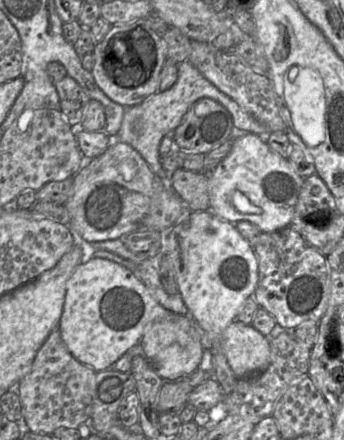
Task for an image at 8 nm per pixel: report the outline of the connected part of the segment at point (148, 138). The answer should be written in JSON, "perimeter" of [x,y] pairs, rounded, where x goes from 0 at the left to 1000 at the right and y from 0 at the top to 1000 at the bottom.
{"perimeter":[[[549,139],[517,145],[517,177],[509,191],[480,207],[456,207],[413,234],[363,243],[352,289],[334,311],[352,323],[375,327],[427,368],[445,393],[468,409],[491,407],[480,400],[465,368],[462,332],[483,307],[503,305],[523,284],[535,261],[555,241],[584,223],[613,223],[651,241],[674,264],[677,300],[672,314],[692,314],[709,305],[747,305],[756,314],[776,316],[791,300],[730,259],[715,255],[677,225],[642,209],[608,186],[587,166]]]}

